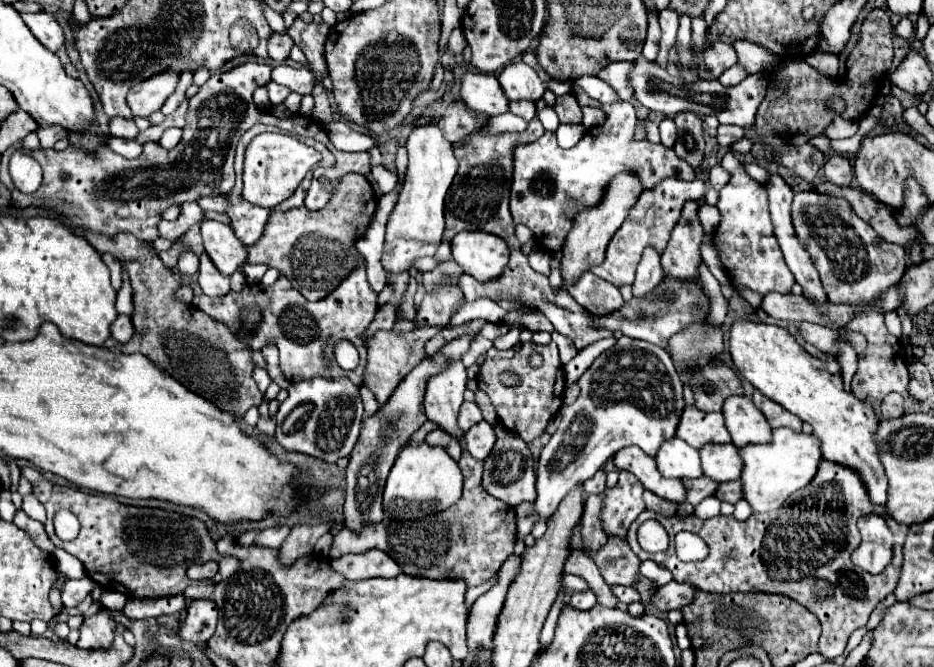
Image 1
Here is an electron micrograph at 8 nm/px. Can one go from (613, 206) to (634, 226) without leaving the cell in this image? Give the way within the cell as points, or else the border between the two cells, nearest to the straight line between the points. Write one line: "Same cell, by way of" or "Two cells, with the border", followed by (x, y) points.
Two cells, with the border (588, 272), (591, 267), (597, 266), (605, 260), (609, 241), (617, 232), (617, 229), (625, 222), (631, 207), (637, 202), (644, 189)

